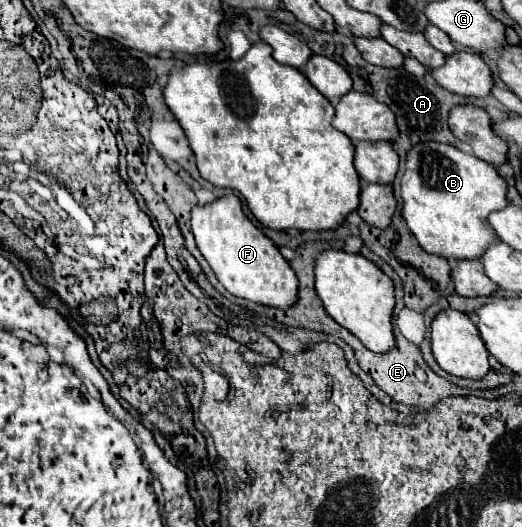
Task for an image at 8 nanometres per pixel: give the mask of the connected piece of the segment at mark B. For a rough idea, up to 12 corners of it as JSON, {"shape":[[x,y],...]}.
{"shape":[[416,144],[402,216],[442,258],[480,258],[506,206],[496,168]]}

